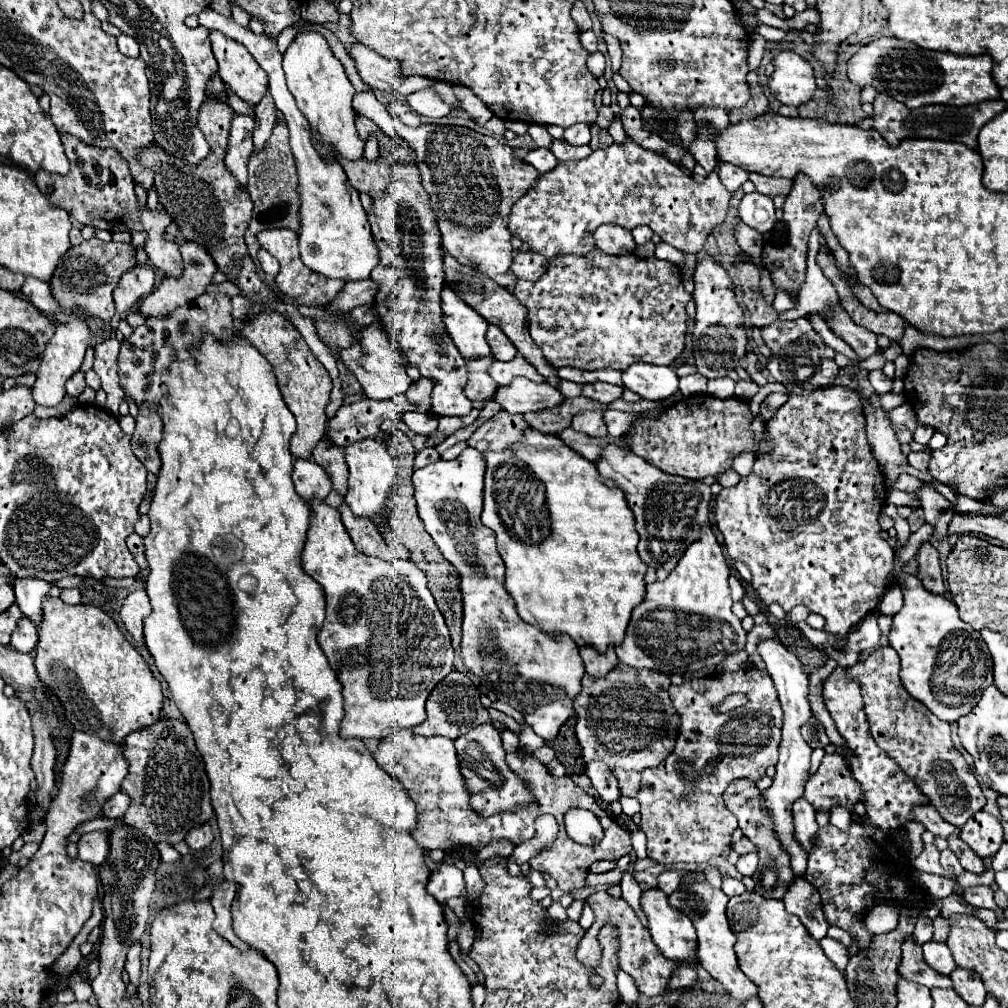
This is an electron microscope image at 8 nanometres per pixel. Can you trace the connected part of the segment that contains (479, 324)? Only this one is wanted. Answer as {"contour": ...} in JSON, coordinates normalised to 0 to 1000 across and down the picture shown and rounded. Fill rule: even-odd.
{"contour":[[[443,281],[439,283],[438,291],[438,307],[439,307],[439,318],[441,326],[447,332],[451,344],[461,356],[471,354],[487,354],[487,346],[483,344],[481,330],[483,330],[483,318],[471,311],[449,287],[443,287]]]}

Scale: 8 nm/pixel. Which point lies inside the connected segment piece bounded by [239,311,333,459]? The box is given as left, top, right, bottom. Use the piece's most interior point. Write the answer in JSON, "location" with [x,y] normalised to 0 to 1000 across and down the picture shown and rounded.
{"location":[303,382]}

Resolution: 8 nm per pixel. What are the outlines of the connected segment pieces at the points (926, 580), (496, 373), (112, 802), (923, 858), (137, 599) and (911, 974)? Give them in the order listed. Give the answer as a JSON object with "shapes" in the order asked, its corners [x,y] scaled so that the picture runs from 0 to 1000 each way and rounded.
{"shapes":[[[[916,539],[912,549],[910,549],[910,555],[912,555],[912,576],[916,578],[916,582],[920,582],[924,588],[939,588],[938,580],[936,580],[936,574],[934,574],[934,561],[932,561],[932,547],[922,541],[922,539]]],[[[513,352],[509,358],[503,358],[503,360],[499,360],[499,358],[489,358],[489,362],[487,362],[487,366],[485,366],[485,372],[487,372],[487,376],[493,380],[493,382],[505,382],[511,374],[523,374],[523,376],[527,376],[527,378],[531,378],[531,380],[535,380],[535,378],[541,378],[535,370],[533,370],[533,366],[527,362],[527,360],[523,360],[517,352]]],[[[118,785],[118,787],[114,787],[114,789],[102,799],[102,809],[104,809],[104,811],[110,811],[110,813],[122,811],[124,805],[126,805],[126,801],[128,801],[128,791]]],[[[918,824],[914,828],[916,832],[916,846],[904,854],[904,858],[910,862],[910,864],[918,864],[918,866],[928,866],[928,868],[934,868],[934,870],[941,870],[941,872],[949,872],[949,870],[943,870],[941,866],[938,866],[932,858],[932,844],[928,840],[928,830],[924,828],[923,824]]],[[[134,584],[130,586],[122,600],[120,600],[120,616],[124,618],[126,626],[132,630],[132,634],[138,640],[144,640],[142,636],[142,612],[150,608],[150,600],[148,600],[148,592],[144,588],[144,584]]],[[[906,928],[896,934],[892,965],[894,965],[896,971],[900,971],[900,973],[904,971],[904,973],[914,975],[914,977],[918,977],[922,981],[926,981],[926,979],[943,979],[943,971],[941,969],[938,969],[934,965],[928,965],[928,961],[924,961],[916,953],[914,938],[908,936]]]]}

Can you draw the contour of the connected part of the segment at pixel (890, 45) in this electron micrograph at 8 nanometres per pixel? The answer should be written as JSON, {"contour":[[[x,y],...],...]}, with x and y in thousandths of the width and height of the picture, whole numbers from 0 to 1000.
{"contour":[[[874,37],[856,45],[840,63],[840,76],[850,86],[868,86],[902,108],[914,104],[963,104],[991,96],[991,86],[983,76],[983,57],[979,55],[945,55],[902,47],[904,43]]]}

